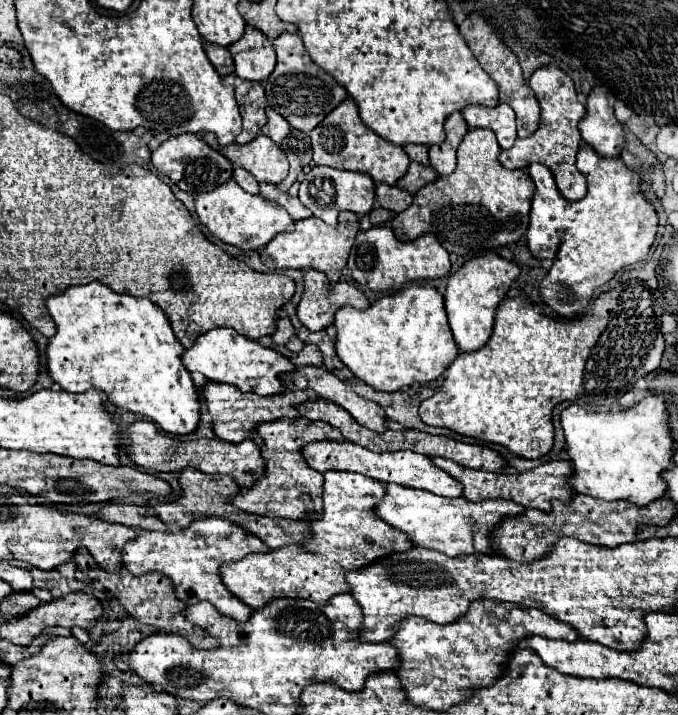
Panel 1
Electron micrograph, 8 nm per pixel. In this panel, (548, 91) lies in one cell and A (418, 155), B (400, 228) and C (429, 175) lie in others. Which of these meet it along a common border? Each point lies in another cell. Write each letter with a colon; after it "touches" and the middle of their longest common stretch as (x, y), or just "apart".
A: apart
B: touches (504, 166)
C: apart

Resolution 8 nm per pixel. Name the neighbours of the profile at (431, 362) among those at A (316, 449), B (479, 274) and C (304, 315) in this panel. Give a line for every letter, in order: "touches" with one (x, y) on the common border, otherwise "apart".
A: apart
B: touches (449, 326)
C: touches (350, 306)

